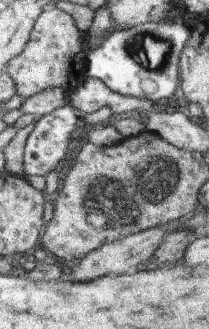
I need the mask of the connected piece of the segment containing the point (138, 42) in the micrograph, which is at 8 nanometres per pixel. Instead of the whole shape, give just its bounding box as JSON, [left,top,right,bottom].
[85,18,192,104]

